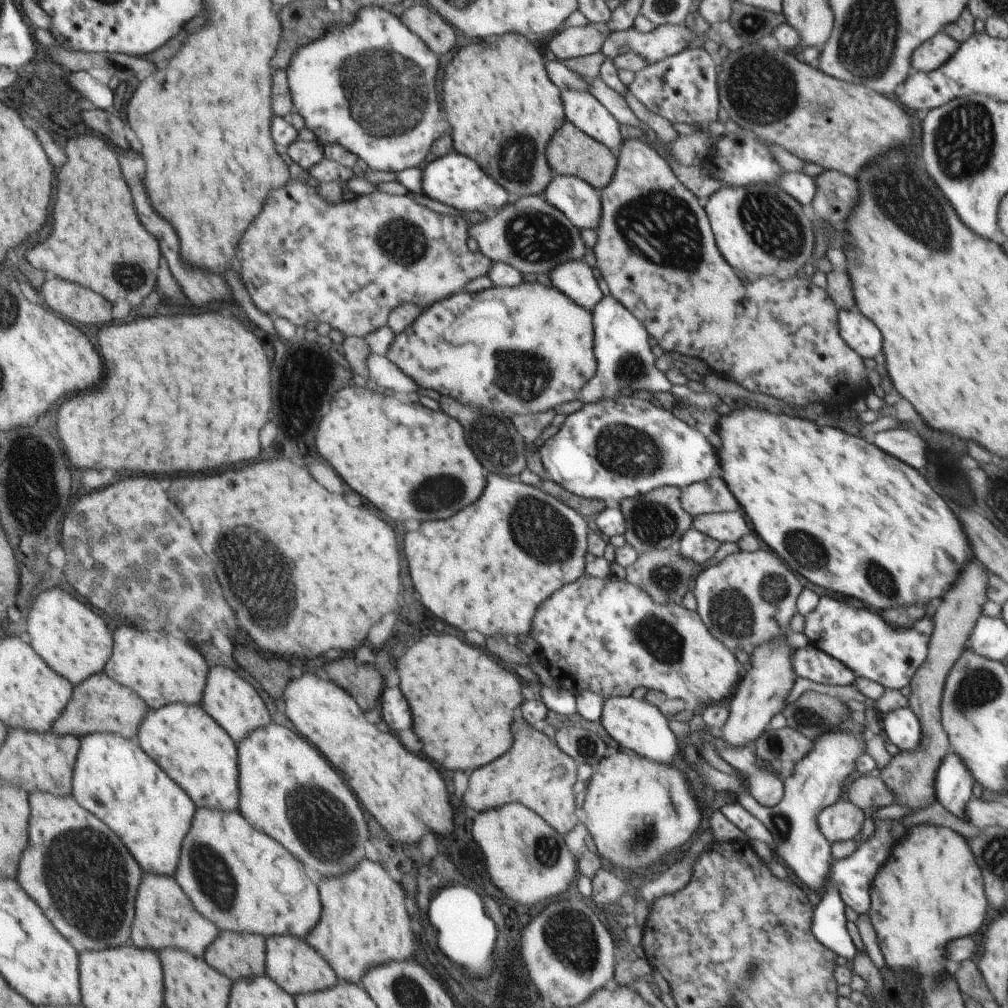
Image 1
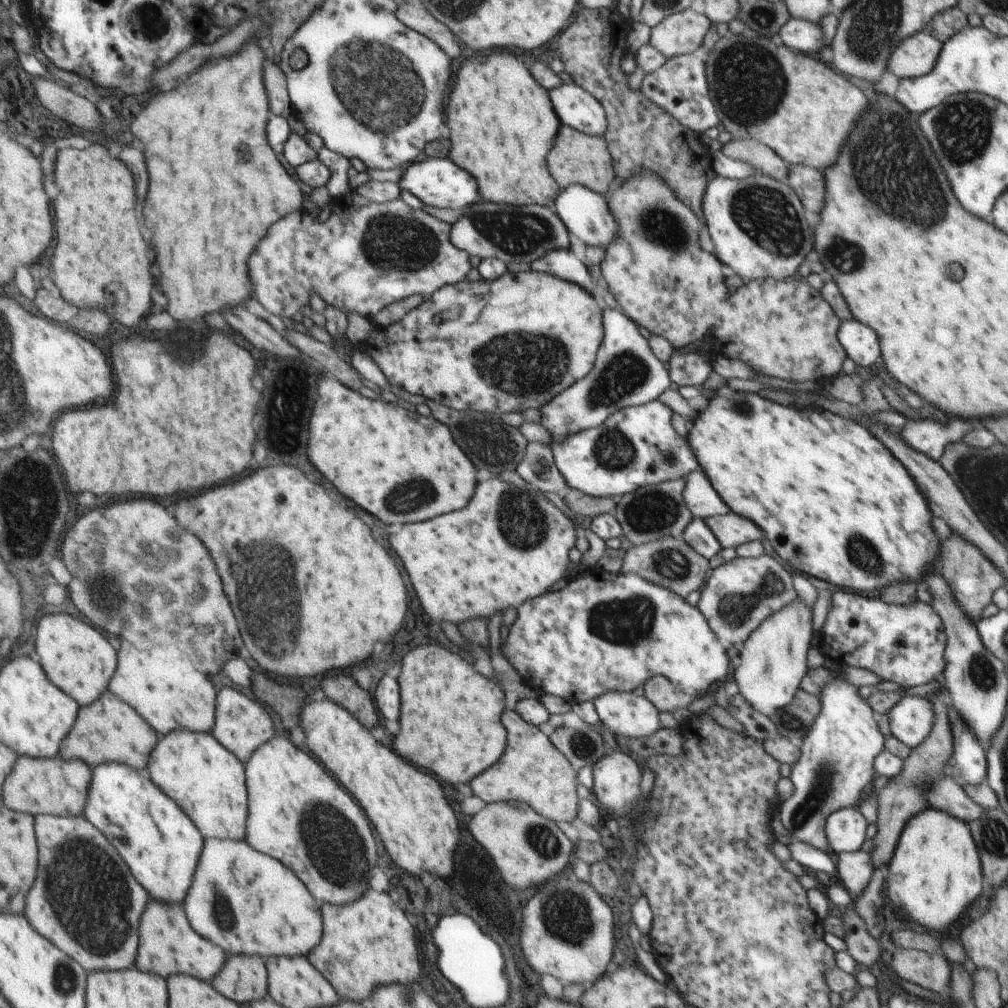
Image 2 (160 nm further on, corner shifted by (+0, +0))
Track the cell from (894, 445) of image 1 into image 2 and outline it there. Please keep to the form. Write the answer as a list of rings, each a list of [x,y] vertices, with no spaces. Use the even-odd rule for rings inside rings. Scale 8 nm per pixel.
[[[950,418],[946,424],[940,424],[936,420],[910,419],[901,435],[910,447],[939,461],[949,444],[959,443],[972,430],[976,430],[976,420]]]

